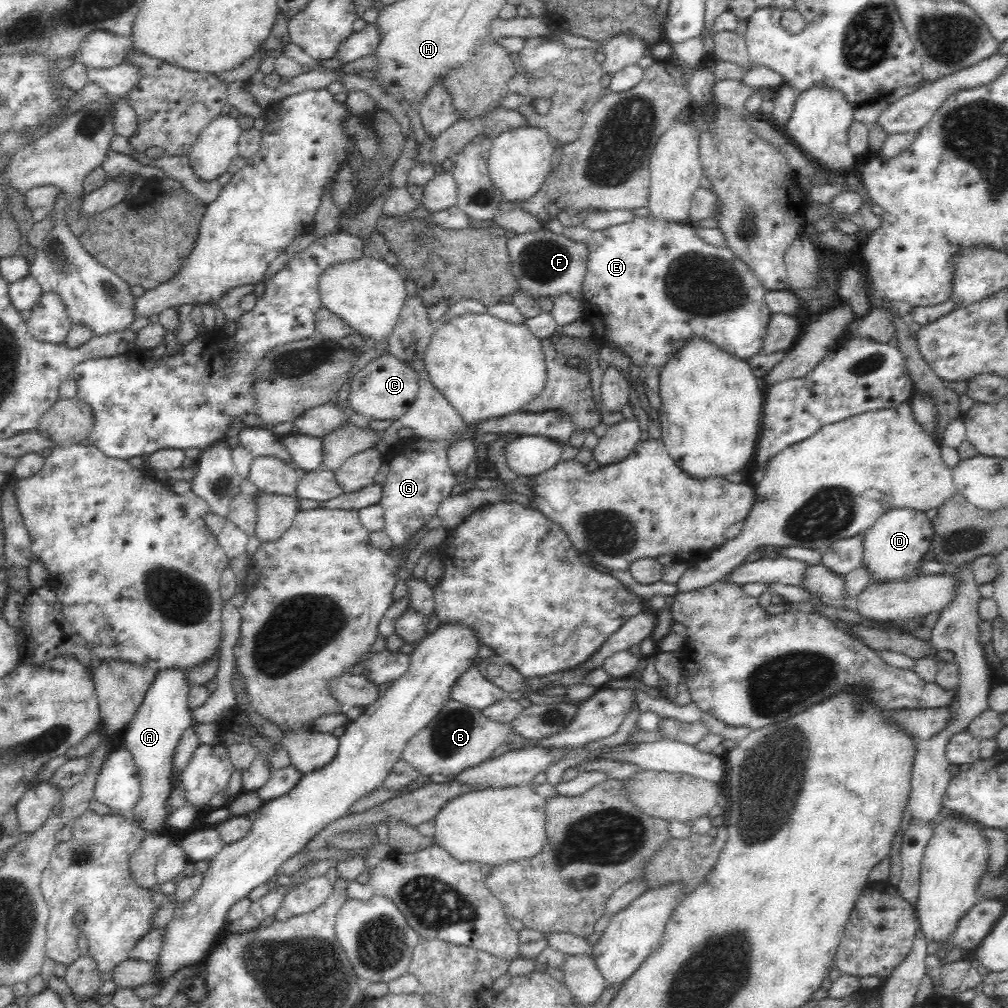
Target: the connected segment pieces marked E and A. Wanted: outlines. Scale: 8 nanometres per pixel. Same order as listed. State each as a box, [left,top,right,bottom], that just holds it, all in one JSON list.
[[564,215,773,370],[123,667,192,833]]

